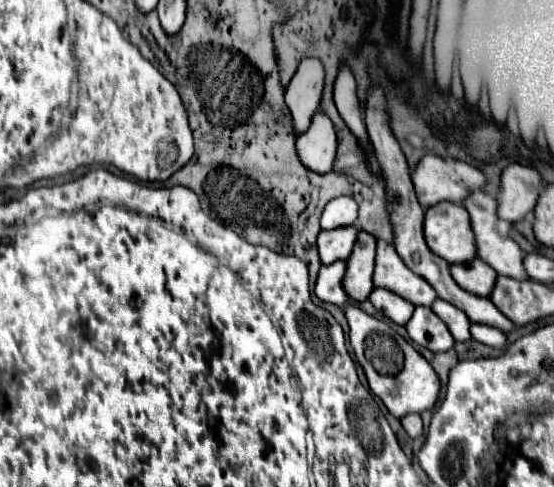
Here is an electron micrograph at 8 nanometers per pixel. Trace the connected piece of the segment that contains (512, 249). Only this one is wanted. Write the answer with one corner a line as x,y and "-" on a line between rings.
470,192
466,198
464,198
464,208
470,216
470,226
472,226
472,232
474,232
474,242
476,242
476,258
484,260
486,264
490,264
498,274
502,276
508,276
508,278
514,278
514,280
526,280
526,270
522,268
522,256
524,252
520,250
520,246
512,240
512,238
504,238
498,234
496,230
496,224
498,224
498,216
494,216
494,204
496,204
496,198
484,194
484,192

